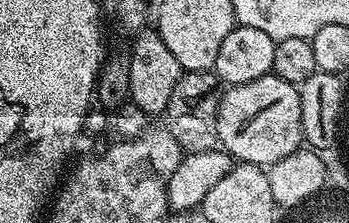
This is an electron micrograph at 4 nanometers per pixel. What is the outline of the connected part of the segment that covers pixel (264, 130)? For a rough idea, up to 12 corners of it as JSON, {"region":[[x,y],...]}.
{"region":[[268,74],[222,93],[217,141],[262,168],[302,149],[300,89]]}

